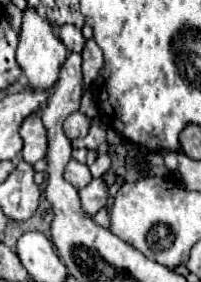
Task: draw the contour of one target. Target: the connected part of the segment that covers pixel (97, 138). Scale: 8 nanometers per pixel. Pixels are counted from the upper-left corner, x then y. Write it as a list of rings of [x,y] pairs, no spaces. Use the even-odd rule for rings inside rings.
[[[92,118],[92,126],[88,136],[73,141],[73,148],[86,148],[86,150],[96,150],[100,146],[106,146],[106,128],[100,126],[100,120]]]

